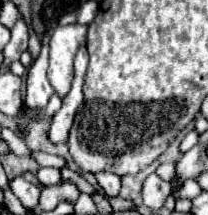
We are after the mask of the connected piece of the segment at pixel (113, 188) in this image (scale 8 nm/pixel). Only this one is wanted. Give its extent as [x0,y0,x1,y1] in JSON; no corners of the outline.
[95,171,121,195]

